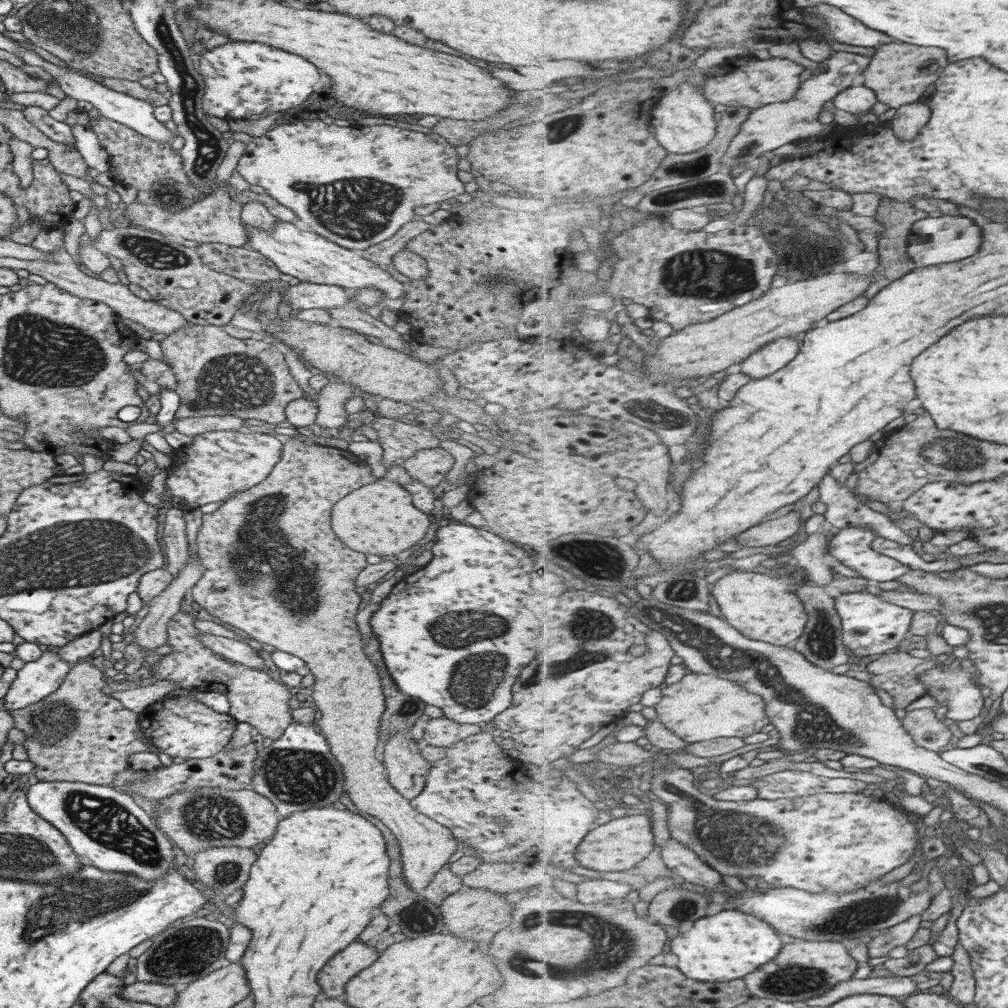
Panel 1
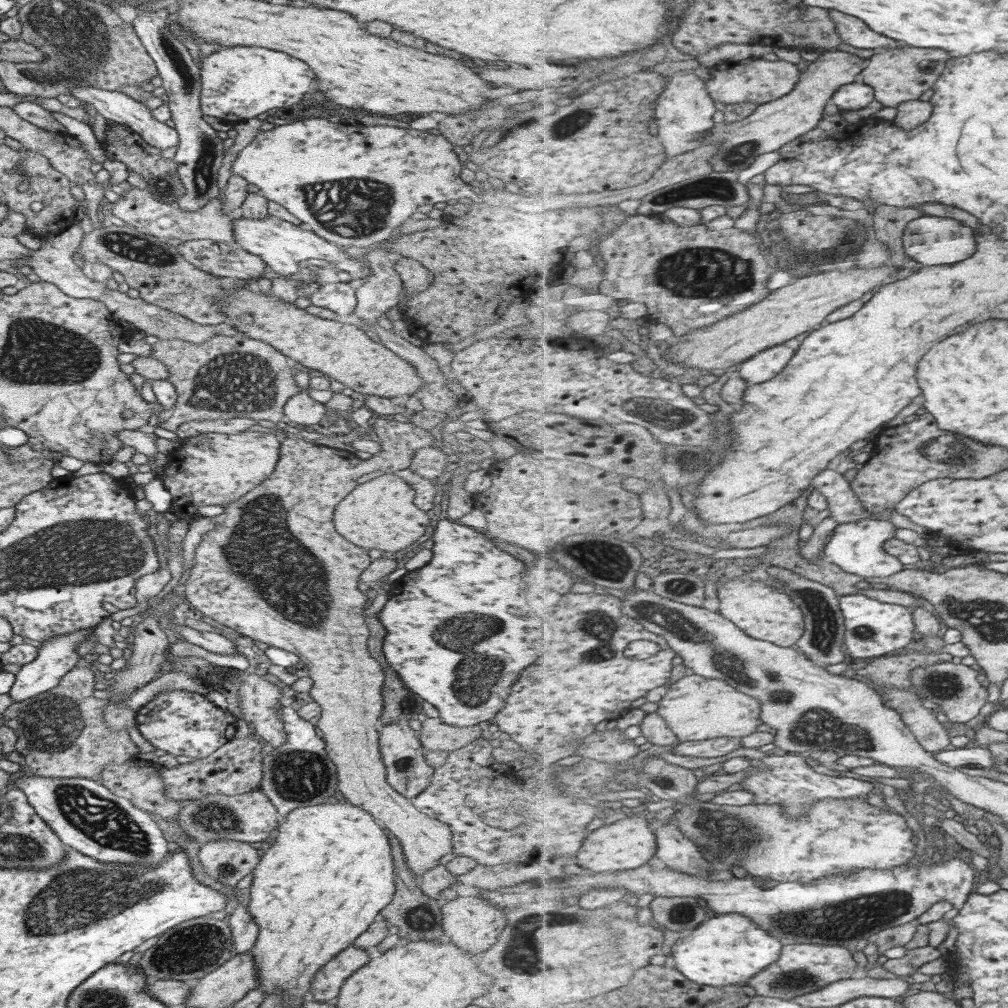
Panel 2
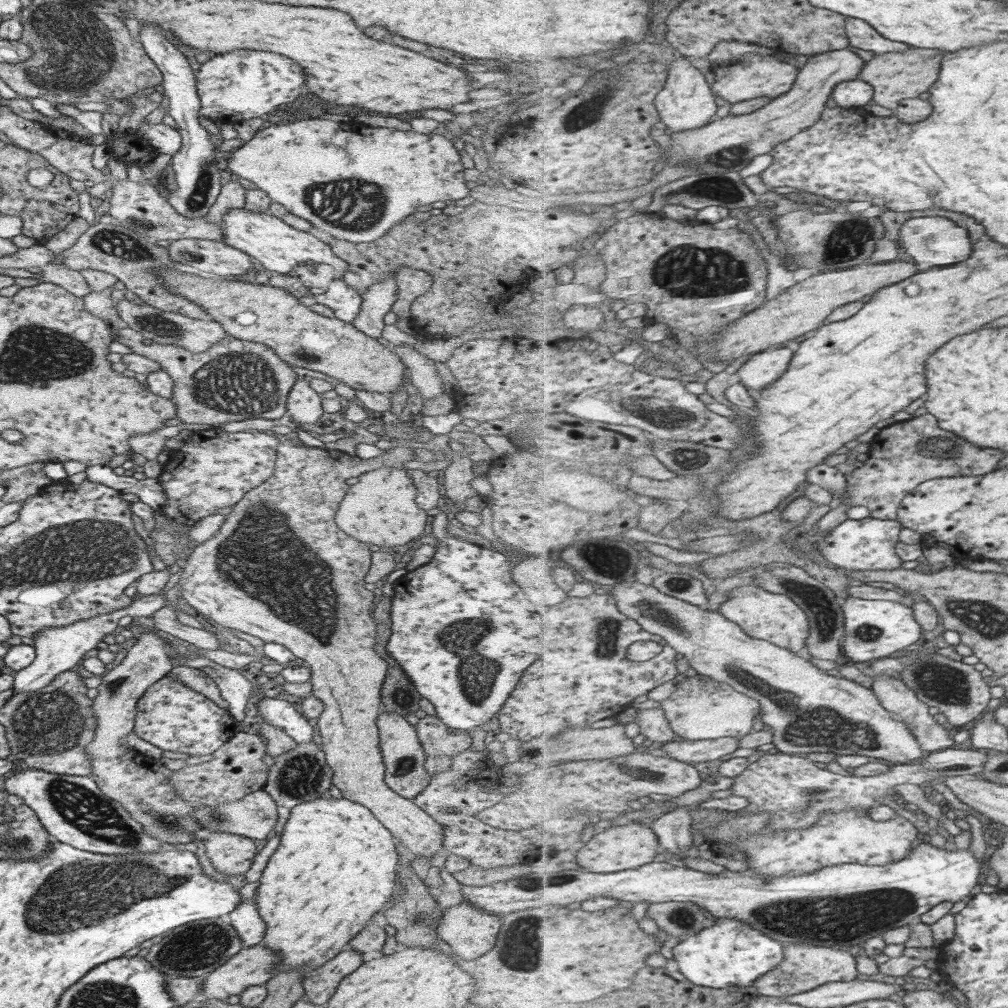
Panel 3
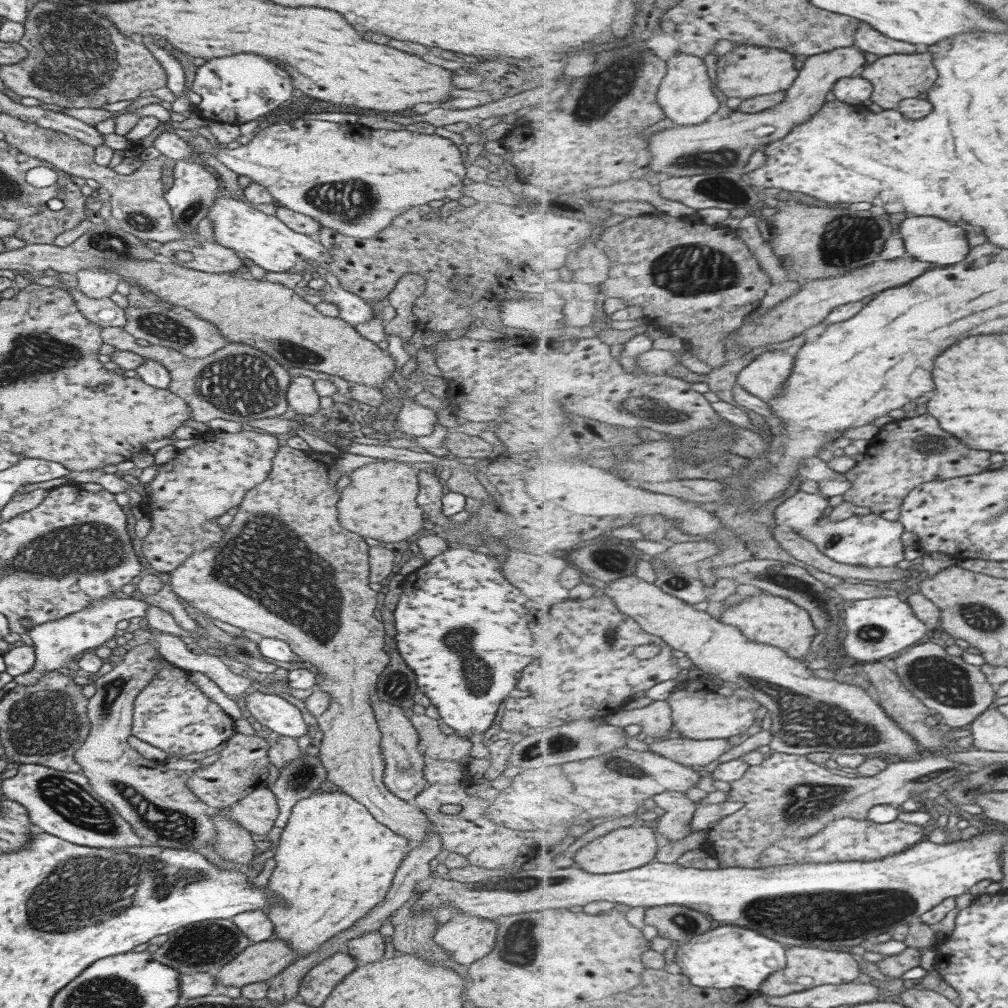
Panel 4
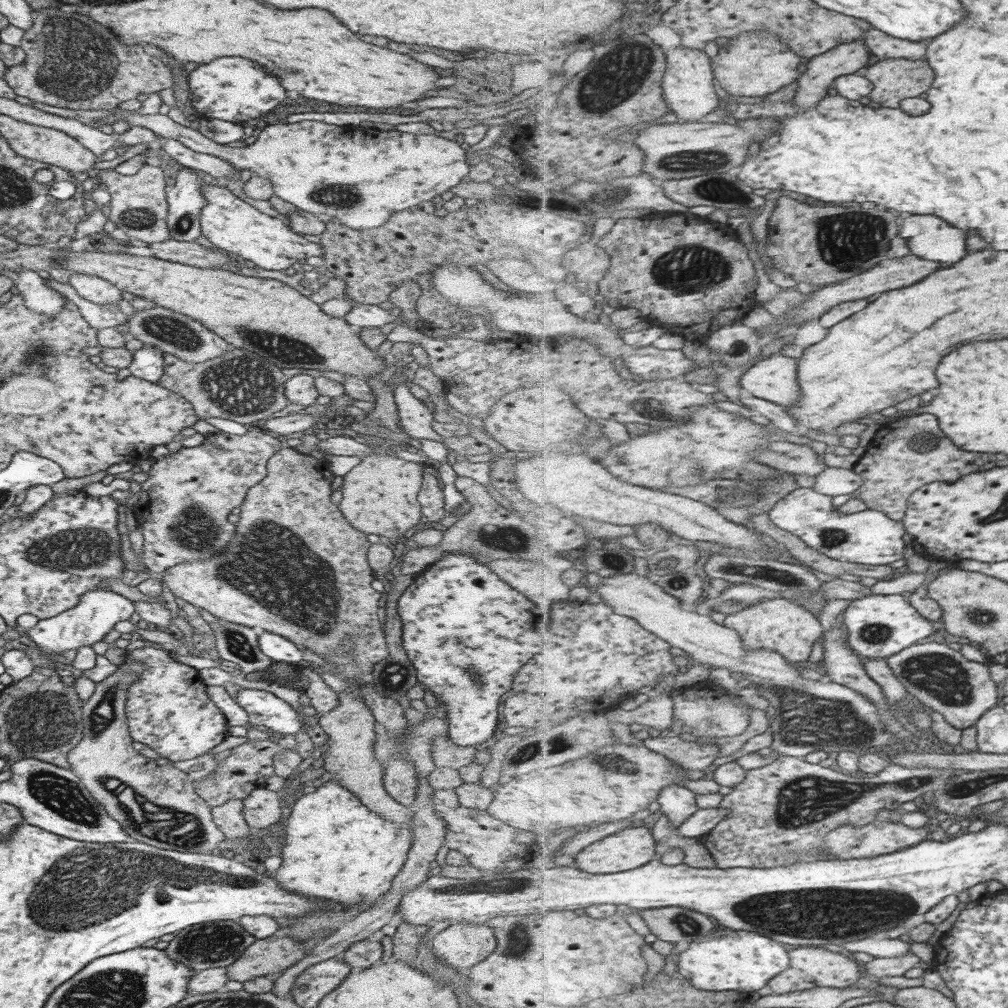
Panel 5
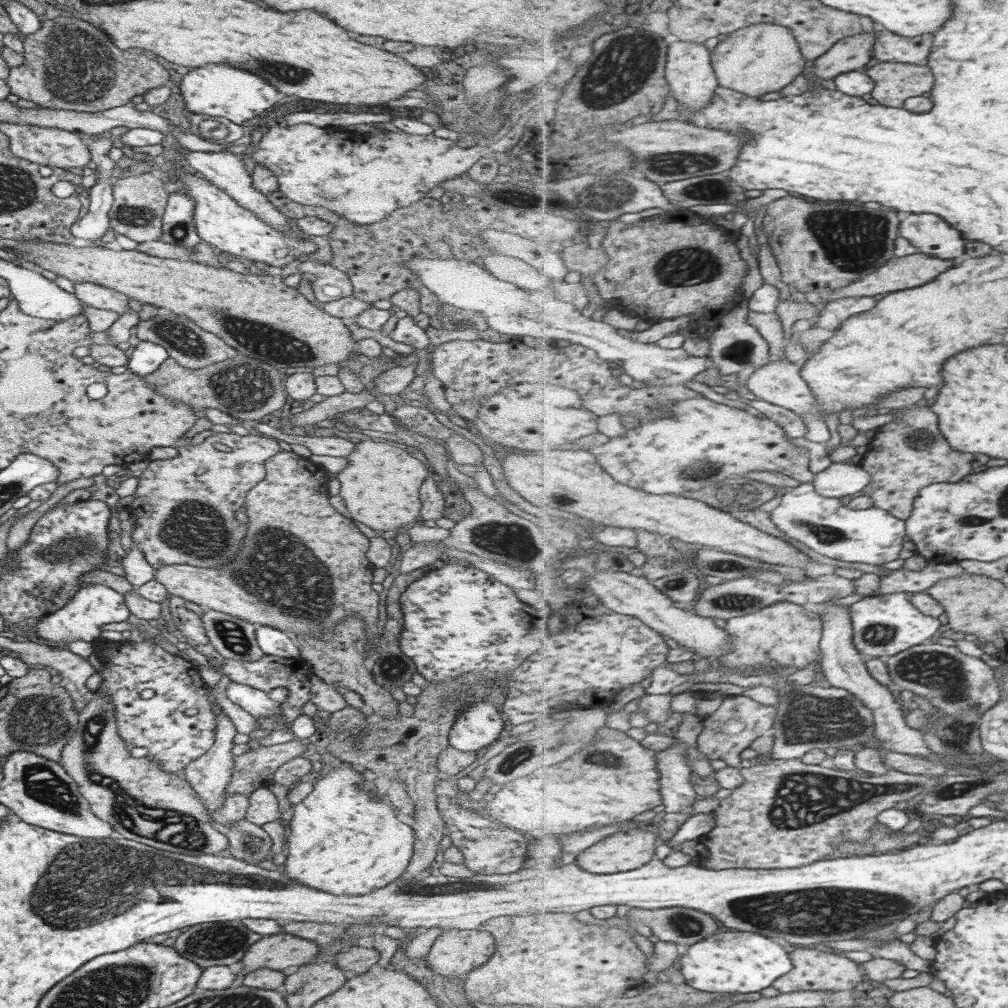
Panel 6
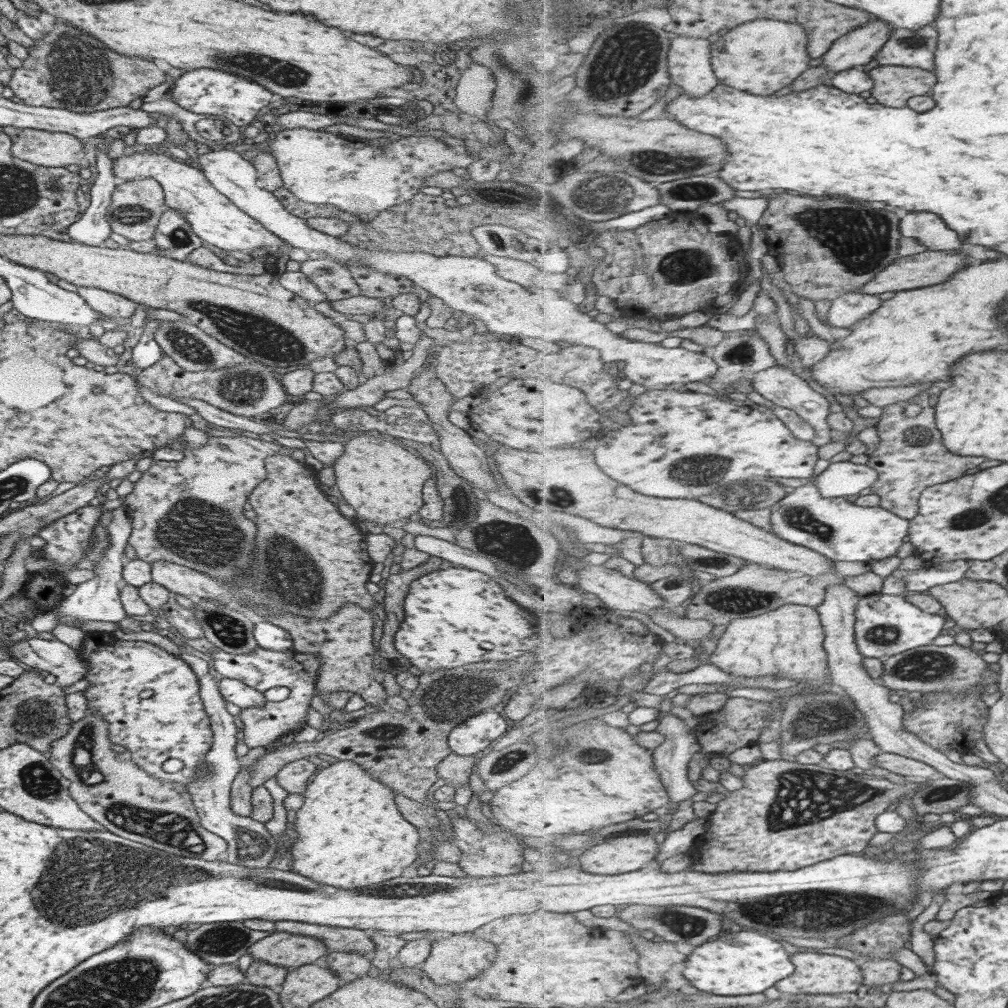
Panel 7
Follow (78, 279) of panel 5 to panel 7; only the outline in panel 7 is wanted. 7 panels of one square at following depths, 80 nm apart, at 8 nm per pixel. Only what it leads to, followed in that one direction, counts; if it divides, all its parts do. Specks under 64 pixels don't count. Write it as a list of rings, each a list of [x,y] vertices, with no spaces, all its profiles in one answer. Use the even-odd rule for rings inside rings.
[[[79,286],[76,289],[76,293],[85,301],[85,304],[110,319],[130,318],[138,305],[132,300],[100,288]]]

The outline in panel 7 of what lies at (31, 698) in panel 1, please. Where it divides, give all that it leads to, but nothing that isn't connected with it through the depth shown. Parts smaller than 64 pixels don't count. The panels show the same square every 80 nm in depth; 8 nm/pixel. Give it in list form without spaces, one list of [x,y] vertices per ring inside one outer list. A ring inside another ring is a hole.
[[[110,505],[109,514],[111,514],[111,521],[105,526],[109,544],[101,552],[101,558],[95,562],[92,569],[94,575],[89,580],[74,586],[63,584],[63,587],[68,588],[68,591],[57,604],[58,609],[55,615],[57,624],[67,624],[78,628],[78,624],[83,621],[117,623],[127,616],[120,603],[118,589],[122,578],[122,565],[125,560],[123,548],[125,548],[131,532],[131,521],[127,510],[121,505]]]

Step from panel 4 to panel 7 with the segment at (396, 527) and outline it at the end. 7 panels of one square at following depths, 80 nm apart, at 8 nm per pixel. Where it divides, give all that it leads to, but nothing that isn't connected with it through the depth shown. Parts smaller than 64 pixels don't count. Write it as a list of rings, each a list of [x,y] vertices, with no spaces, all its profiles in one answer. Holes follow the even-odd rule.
[[[367,432],[352,433],[342,449],[343,454],[332,464],[335,485],[343,502],[356,512],[356,518],[386,525],[418,512],[423,484],[433,476],[433,469],[410,446],[404,447],[390,436]]]

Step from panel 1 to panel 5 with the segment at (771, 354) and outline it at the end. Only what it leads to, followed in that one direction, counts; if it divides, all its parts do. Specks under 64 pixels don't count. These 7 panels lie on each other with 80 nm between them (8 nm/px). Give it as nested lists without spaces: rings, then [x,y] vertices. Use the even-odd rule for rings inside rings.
[[[773,354],[751,367],[740,385],[756,398],[791,407],[801,401],[798,367],[799,359]]]

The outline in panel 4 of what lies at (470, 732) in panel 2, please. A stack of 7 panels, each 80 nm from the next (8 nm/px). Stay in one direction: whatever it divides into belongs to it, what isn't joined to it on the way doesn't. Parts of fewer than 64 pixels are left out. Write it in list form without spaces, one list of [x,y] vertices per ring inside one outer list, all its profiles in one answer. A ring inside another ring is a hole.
[[[411,714],[408,718],[417,733],[417,744],[424,760],[452,760],[459,764],[468,758],[471,742],[457,734],[445,734],[437,723],[426,715]]]

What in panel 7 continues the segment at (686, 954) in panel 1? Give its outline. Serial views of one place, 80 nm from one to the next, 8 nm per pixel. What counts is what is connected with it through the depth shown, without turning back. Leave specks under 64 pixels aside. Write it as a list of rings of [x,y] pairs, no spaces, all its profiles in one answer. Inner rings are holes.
[[[753,930],[725,934],[719,940],[707,941],[697,946],[688,956],[685,965],[683,975],[689,984],[698,990],[719,996],[743,996],[765,992],[779,980],[791,976],[796,969],[790,946]]]

